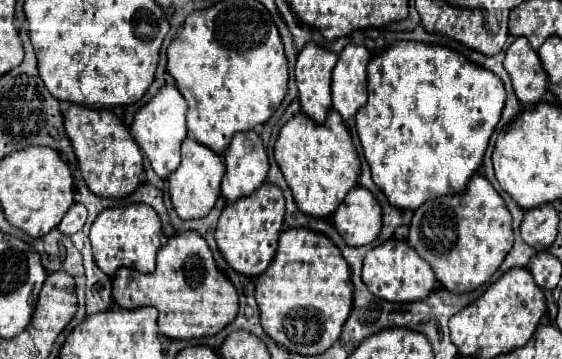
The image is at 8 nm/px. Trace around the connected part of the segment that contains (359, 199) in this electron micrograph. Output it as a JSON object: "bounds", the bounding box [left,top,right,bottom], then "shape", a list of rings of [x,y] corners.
{"bounds":[333,186,381,246],"shape":[[[357,186],[339,204],[333,222],[349,246],[365,246],[381,232],[381,206],[369,190]]]}

